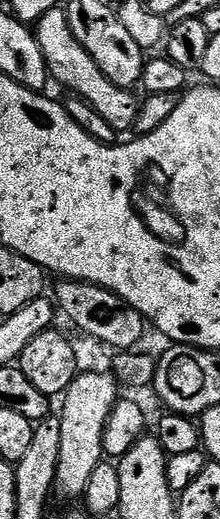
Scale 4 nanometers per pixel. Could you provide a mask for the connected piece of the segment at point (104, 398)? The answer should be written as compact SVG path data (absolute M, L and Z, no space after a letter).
M80 371L69 390L61 397L63 412L59 416L61 422L61 454L55 475L55 488L63 496L82 497L85 486L89 486L89 478L99 464L104 463L103 435L105 422L109 422L109 414L113 406L121 399L121 389L115 383L110 371Z

